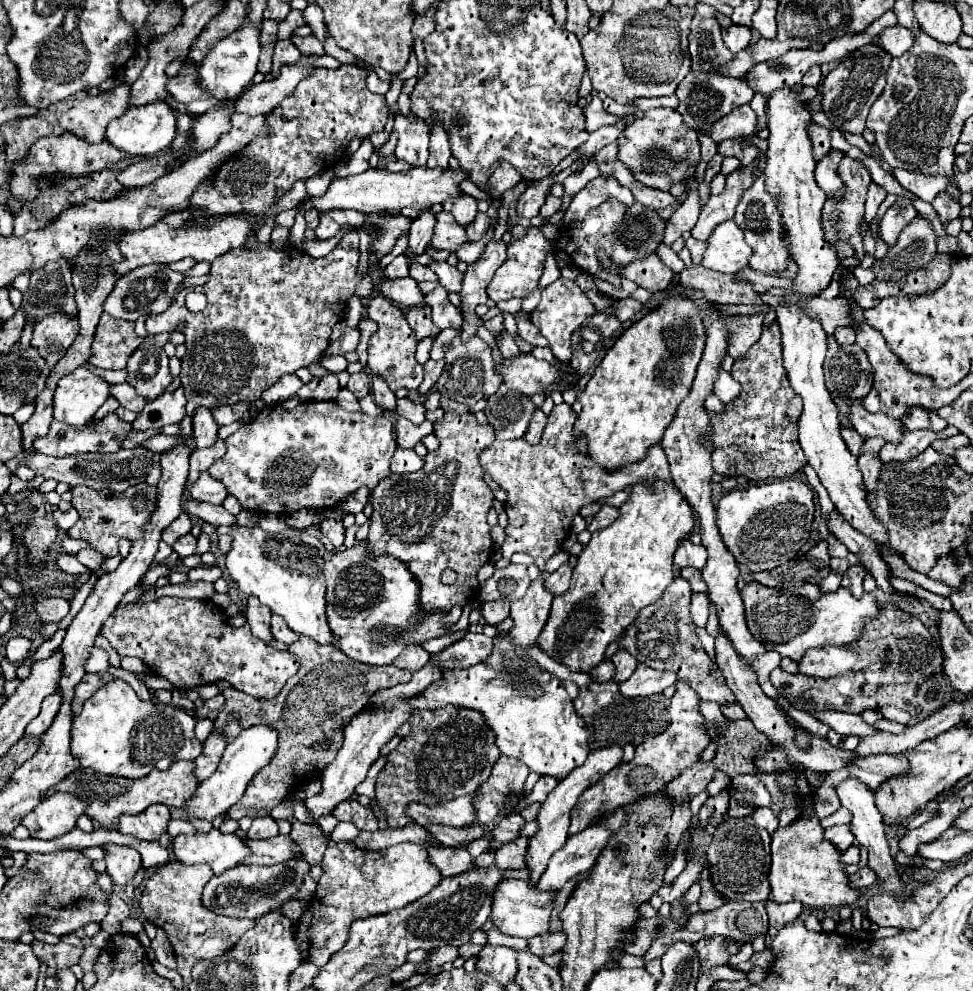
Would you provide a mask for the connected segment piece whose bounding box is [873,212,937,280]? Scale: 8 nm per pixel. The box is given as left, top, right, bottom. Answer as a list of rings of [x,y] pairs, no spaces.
[[[917,212],[917,216],[903,228],[897,246],[887,256],[873,264],[877,280],[899,280],[911,270],[923,268],[937,254],[937,236],[931,222]]]

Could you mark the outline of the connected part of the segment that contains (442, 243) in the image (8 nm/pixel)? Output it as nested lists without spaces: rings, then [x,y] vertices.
[[[439,212],[431,246],[439,248],[439,250],[455,252],[465,242],[467,242],[465,228],[461,224],[457,224],[457,220],[453,220],[453,216],[449,216],[449,212]]]

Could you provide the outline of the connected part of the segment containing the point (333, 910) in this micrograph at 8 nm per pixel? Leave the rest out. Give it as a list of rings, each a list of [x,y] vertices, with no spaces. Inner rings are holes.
[[[331,840],[321,866],[325,872],[319,880],[317,892],[311,898],[305,916],[297,922],[301,956],[317,966],[325,966],[333,952],[341,950],[353,920],[403,908],[429,894],[443,880],[439,868],[431,864],[427,850],[417,844],[397,844],[371,852],[357,848],[353,842]]]

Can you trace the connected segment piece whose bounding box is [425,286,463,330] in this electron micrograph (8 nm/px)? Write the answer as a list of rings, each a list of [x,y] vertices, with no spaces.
[[[437,286],[433,292],[425,296],[425,302],[433,310],[433,322],[443,330],[443,328],[459,328],[461,326],[461,310],[453,306],[447,298],[447,290]]]

